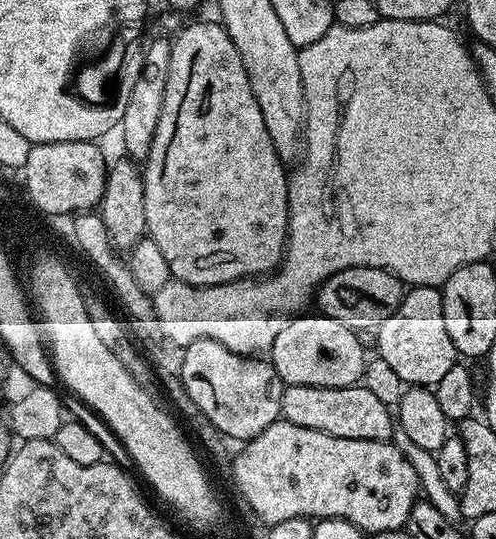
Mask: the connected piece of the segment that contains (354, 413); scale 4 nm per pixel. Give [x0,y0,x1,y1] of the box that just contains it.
[280,383,396,441]

